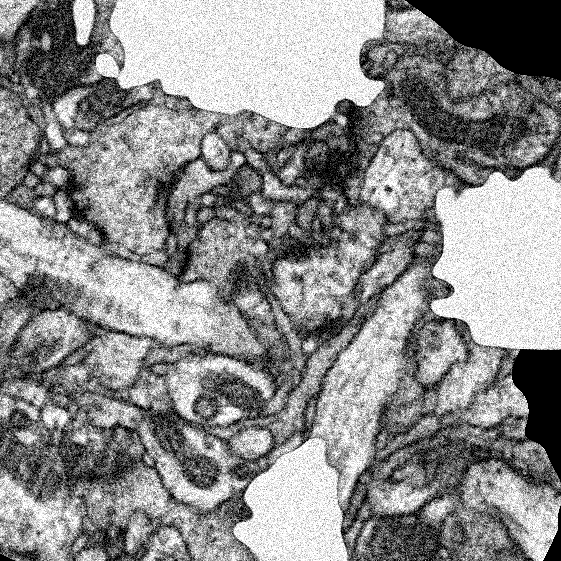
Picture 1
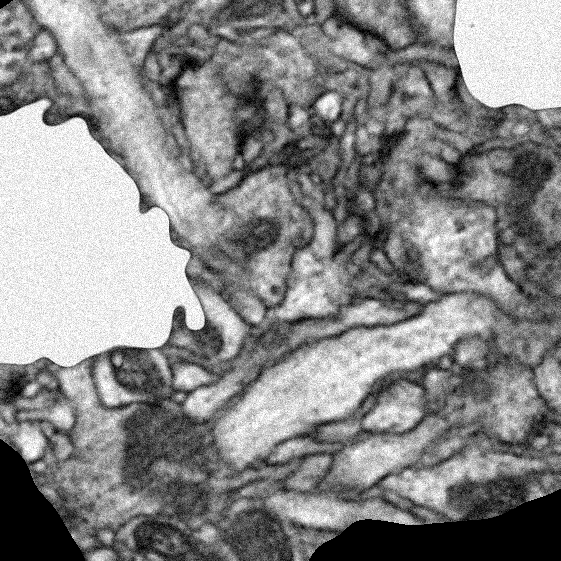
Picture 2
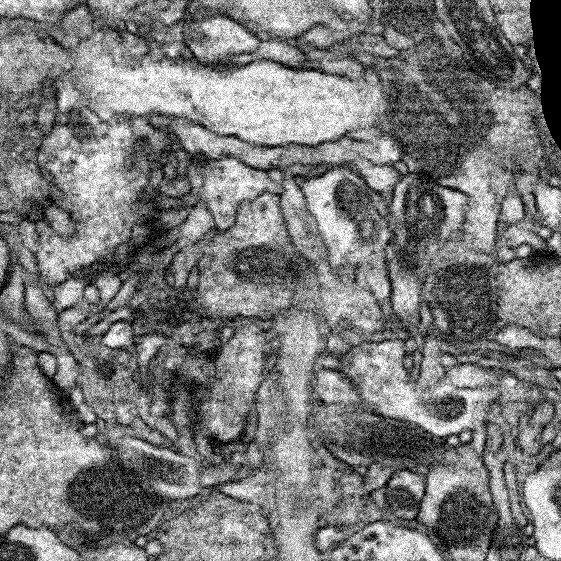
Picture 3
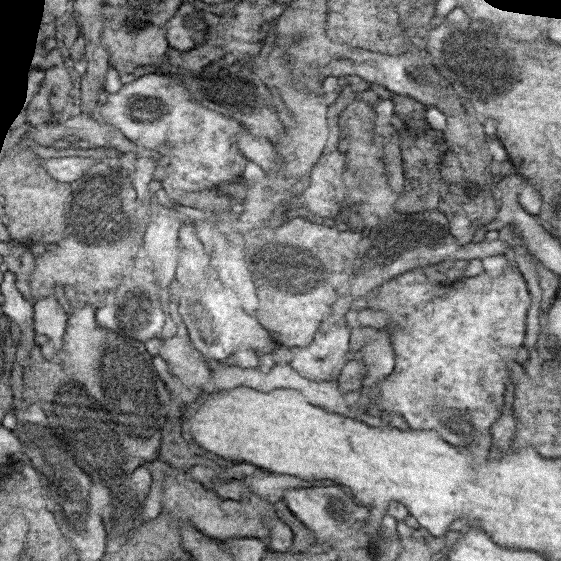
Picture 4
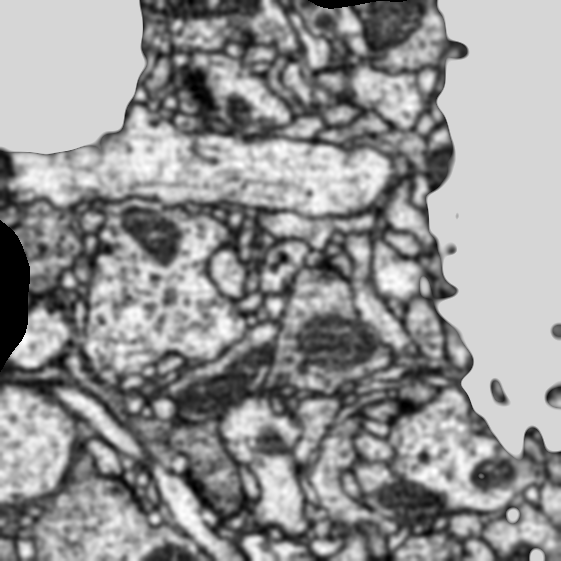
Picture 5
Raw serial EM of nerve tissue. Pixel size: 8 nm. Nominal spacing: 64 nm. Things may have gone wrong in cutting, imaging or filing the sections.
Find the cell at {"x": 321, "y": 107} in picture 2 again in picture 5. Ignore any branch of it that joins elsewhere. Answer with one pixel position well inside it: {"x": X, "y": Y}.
{"x": 164, "y": 409}

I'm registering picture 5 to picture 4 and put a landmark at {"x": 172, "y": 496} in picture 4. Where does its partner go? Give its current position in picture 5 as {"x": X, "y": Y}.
{"x": 405, "y": 97}

